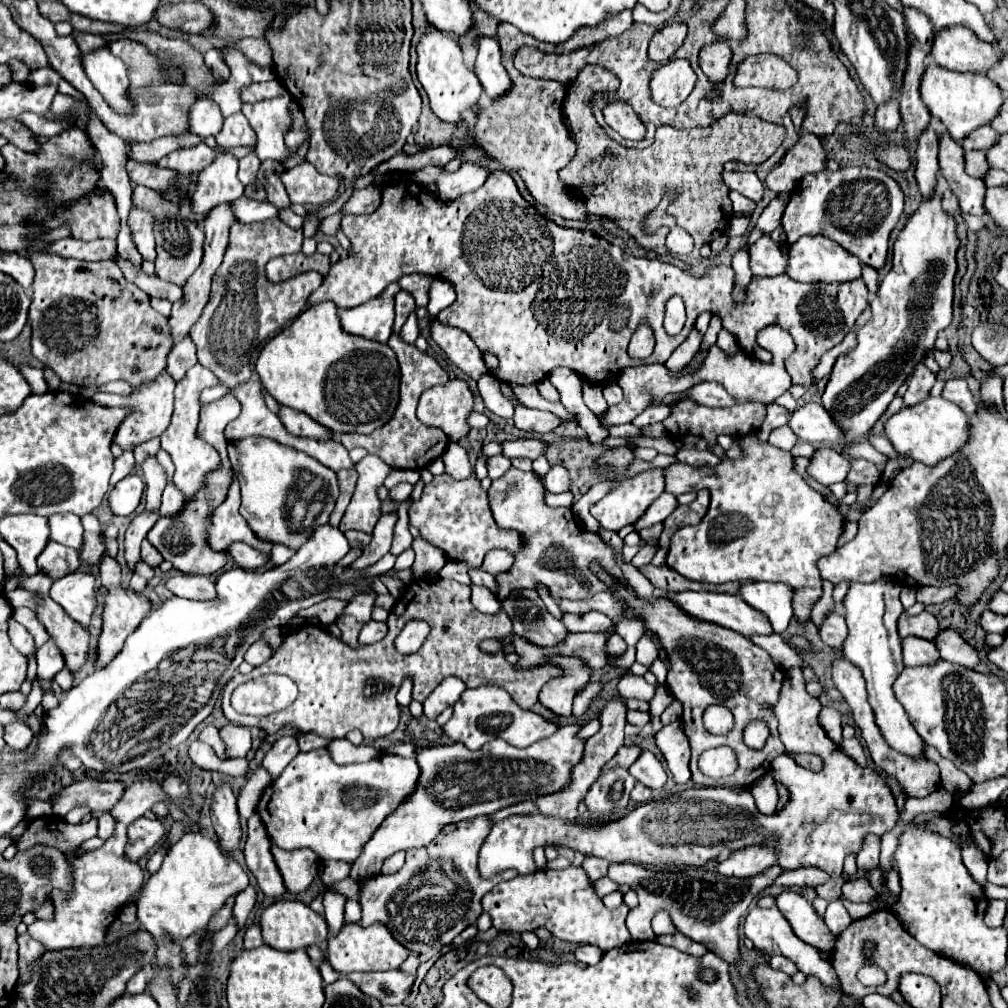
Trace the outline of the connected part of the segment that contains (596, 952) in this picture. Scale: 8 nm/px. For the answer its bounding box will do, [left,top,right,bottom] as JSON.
[575,945,603,965]

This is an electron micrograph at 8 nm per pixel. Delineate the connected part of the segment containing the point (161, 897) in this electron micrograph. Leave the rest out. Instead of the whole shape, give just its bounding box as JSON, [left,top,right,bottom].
[138,833,249,941]

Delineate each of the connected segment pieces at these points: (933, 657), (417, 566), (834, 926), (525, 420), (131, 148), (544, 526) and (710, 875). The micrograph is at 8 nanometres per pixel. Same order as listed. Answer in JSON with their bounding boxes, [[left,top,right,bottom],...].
[[902,637,940,667],[412,537,448,579],[824,901,852,935],[502,385,562,433],[128,133,202,163],[488,469,628,601],[608,863,782,963]]

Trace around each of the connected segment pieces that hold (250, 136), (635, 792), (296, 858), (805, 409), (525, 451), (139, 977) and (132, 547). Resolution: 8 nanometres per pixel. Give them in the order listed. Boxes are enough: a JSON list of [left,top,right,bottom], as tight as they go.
[[216,113,256,147],[630,783,650,805],[272,845,320,893],[788,403,844,443],[504,439,548,459],[126,969,148,995],[124,509,160,569]]

